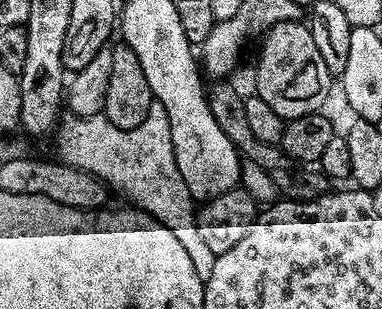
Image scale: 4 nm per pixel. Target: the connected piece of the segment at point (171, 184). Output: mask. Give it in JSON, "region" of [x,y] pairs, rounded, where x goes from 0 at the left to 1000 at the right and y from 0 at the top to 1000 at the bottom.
{"region":[[[406,327],[390,346],[387,375],[351,417],[312,417],[272,366],[257,362],[181,382],[168,401],[160,395],[149,430],[149,511],[160,524],[241,560],[291,615],[304,612],[330,631],[351,654],[343,660],[466,764],[471,793],[490,806],[513,883],[531,909],[555,890],[565,825],[521,748],[513,657],[500,644],[492,605],[461,540],[448,405],[424,340]]]}

